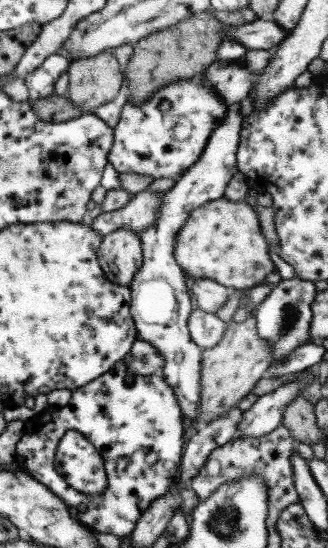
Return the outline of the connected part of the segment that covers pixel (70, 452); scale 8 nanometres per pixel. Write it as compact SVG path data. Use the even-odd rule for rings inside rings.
M67 431L57 444L53 465L61 479L75 491L101 495L107 487L104 461L85 436Z

